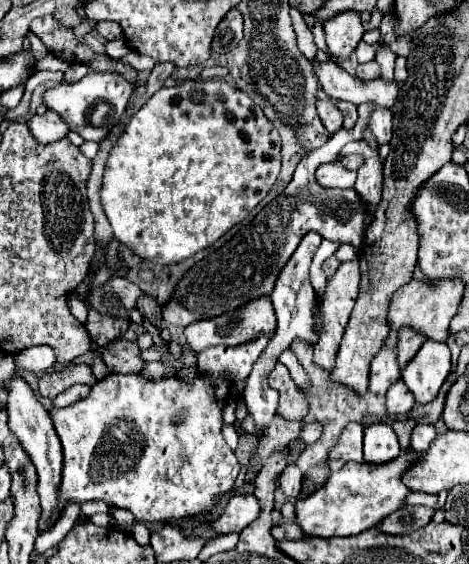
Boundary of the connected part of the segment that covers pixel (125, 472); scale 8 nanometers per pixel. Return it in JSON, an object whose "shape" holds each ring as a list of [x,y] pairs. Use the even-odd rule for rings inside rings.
{"shape":[[[111,373],[107,375],[105,379],[97,381],[89,395],[69,407],[63,407],[63,409],[51,409],[49,415],[53,419],[53,425],[55,425],[55,431],[61,439],[61,445],[63,445],[63,477],[61,477],[61,487],[59,487],[59,511],[57,511],[57,517],[59,513],[63,511],[63,507],[67,503],[83,503],[83,501],[89,501],[89,499],[101,499],[113,507],[123,507],[123,509],[129,509],[137,521],[141,523],[167,523],[167,521],[175,521],[175,519],[185,519],[185,517],[195,517],[195,515],[201,515],[201,513],[211,513],[213,507],[217,505],[217,501],[229,493],[233,489],[233,483],[239,475],[239,461],[235,457],[235,453],[229,449],[229,445],[225,443],[223,435],[221,435],[221,427],[223,427],[223,417],[221,417],[221,409],[223,409],[223,403],[225,403],[225,397],[229,393],[229,387],[231,383],[227,379],[215,379],[211,375],[199,375],[193,383],[183,383],[179,381],[177,377],[169,377],[169,379],[157,379],[157,381],[145,381],[139,373],[133,373],[133,375],[121,375],[121,373]]]}

